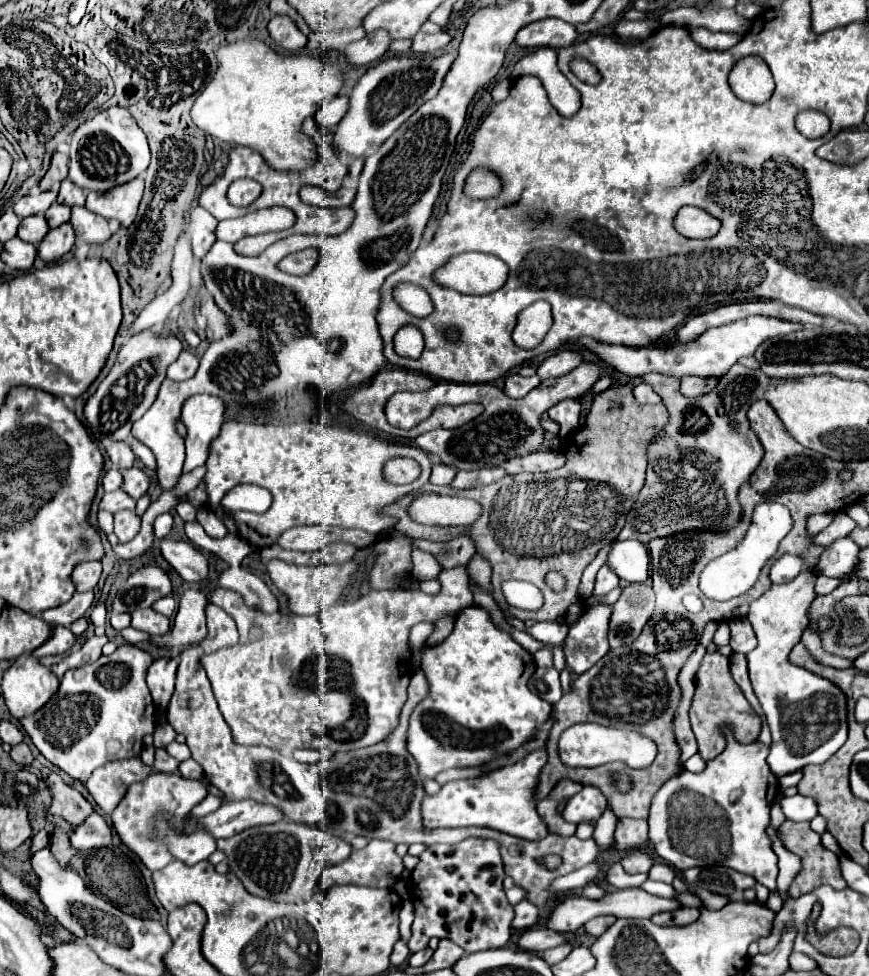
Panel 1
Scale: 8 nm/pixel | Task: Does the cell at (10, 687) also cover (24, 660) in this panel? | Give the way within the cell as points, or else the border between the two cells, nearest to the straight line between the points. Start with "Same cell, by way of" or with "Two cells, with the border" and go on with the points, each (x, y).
Same cell, by way of (27, 677)

